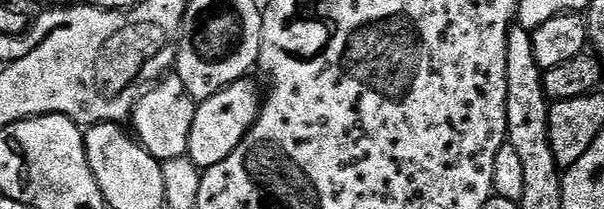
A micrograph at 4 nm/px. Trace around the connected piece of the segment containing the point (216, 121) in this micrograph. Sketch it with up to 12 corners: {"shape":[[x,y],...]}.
{"shape":[[250,77],[196,105],[186,157],[221,164],[259,118]]}

